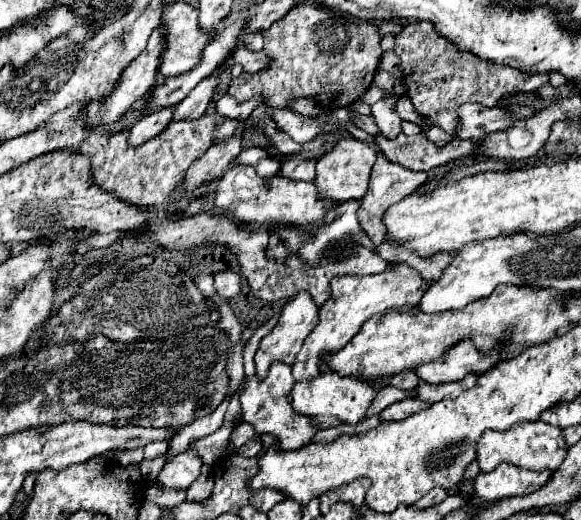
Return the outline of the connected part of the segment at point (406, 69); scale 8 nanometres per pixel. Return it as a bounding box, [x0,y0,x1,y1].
[394,21,548,129]

